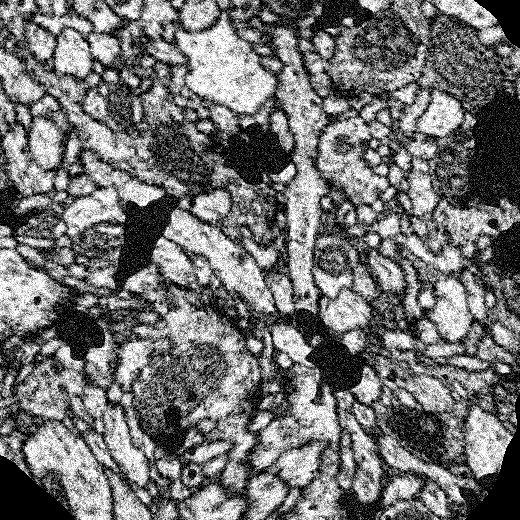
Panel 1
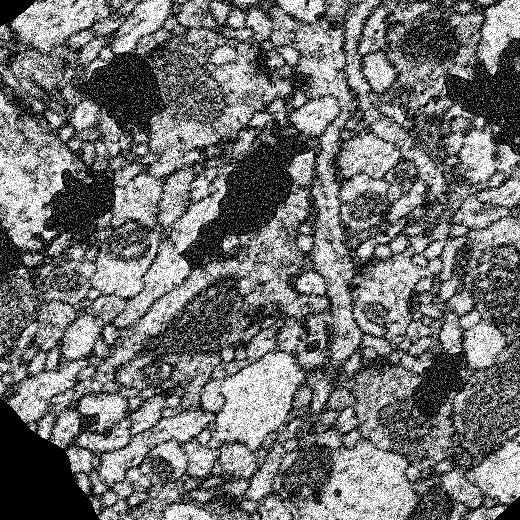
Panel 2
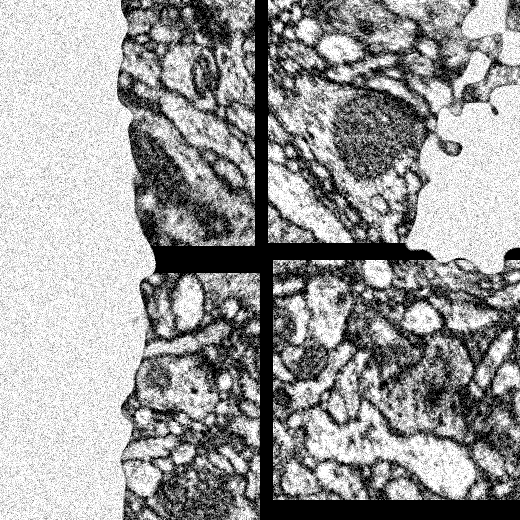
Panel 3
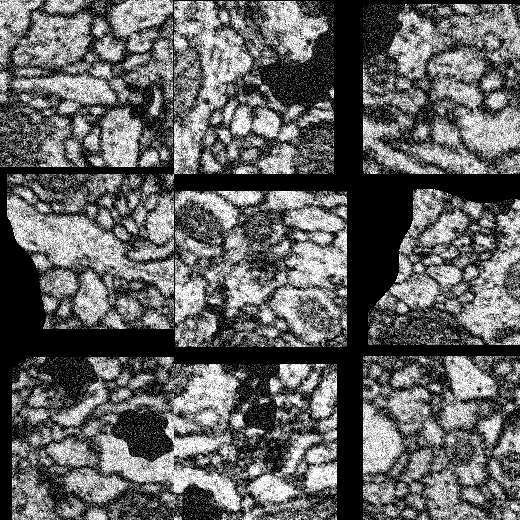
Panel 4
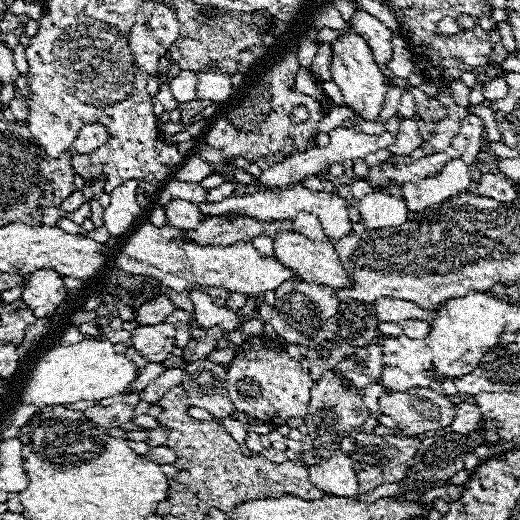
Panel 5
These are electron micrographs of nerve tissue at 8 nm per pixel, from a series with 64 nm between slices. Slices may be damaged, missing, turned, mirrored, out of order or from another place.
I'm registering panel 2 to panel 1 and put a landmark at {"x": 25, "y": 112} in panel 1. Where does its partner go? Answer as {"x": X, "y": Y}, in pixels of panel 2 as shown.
{"x": 46, "y": 371}

